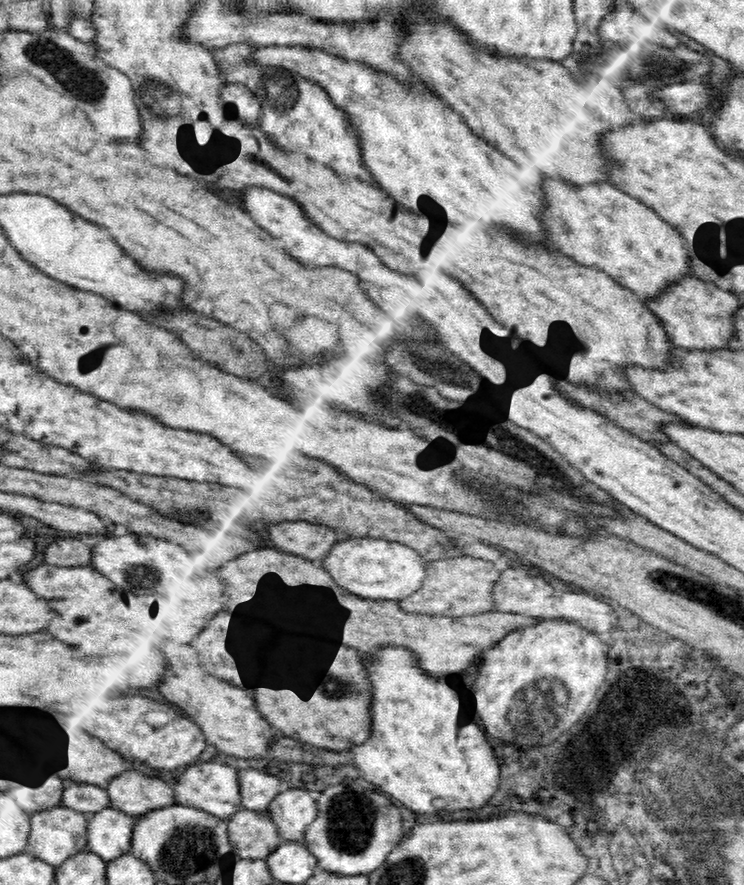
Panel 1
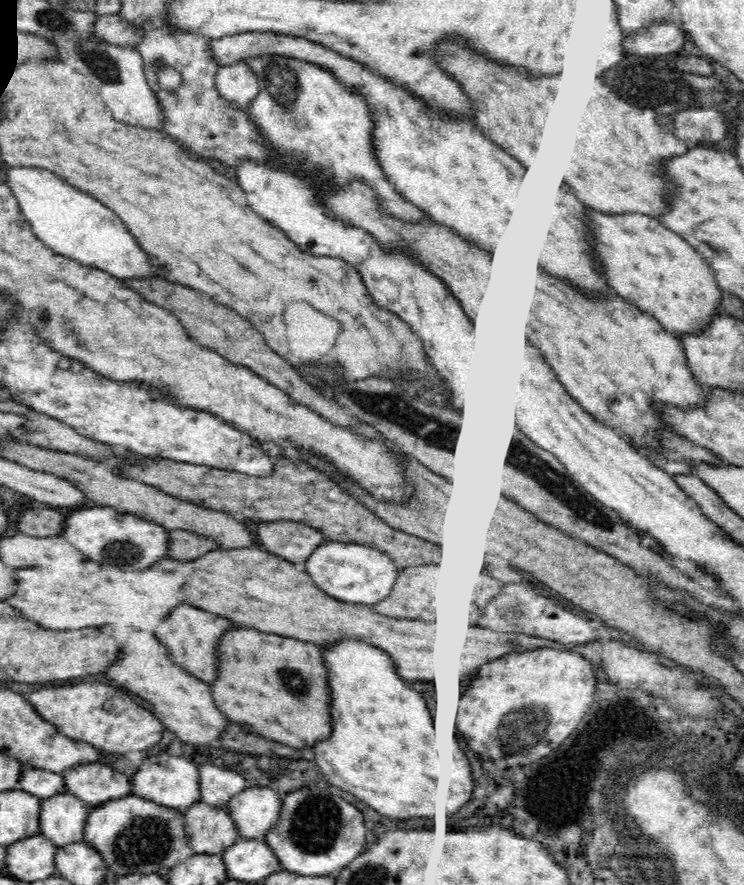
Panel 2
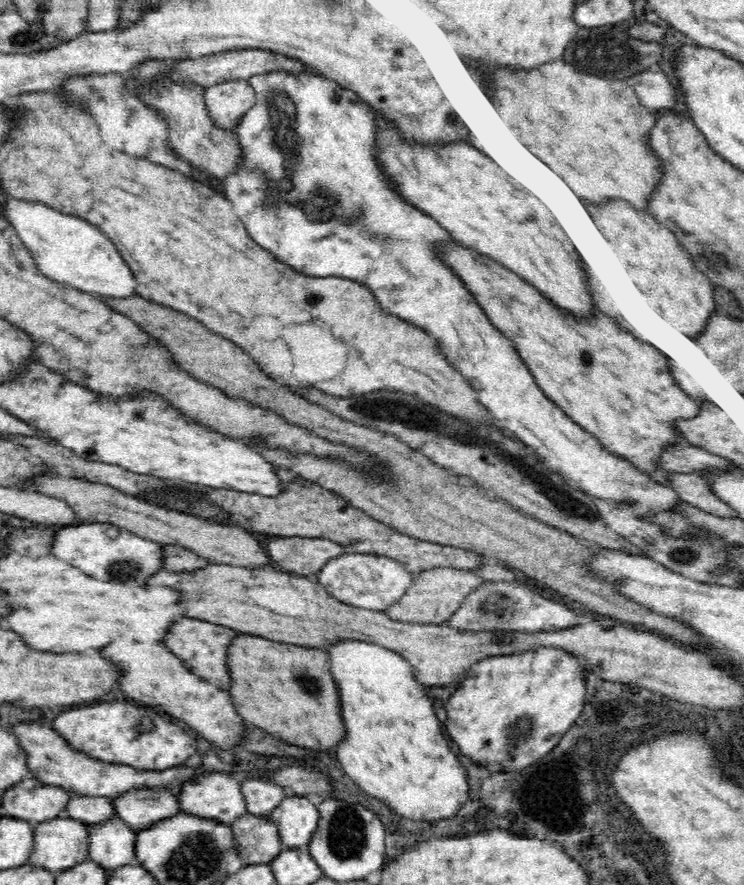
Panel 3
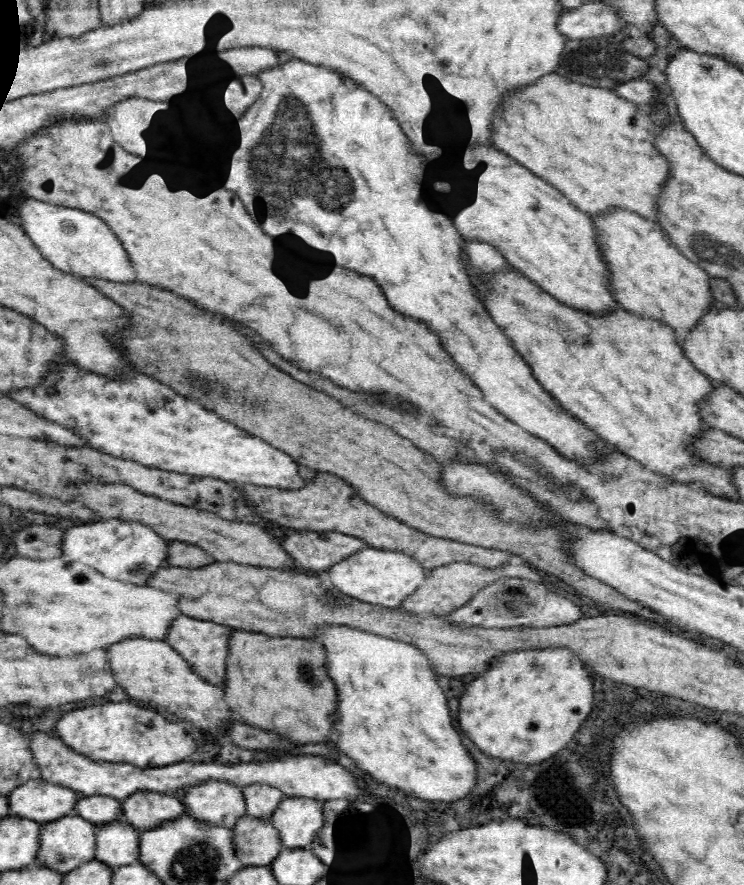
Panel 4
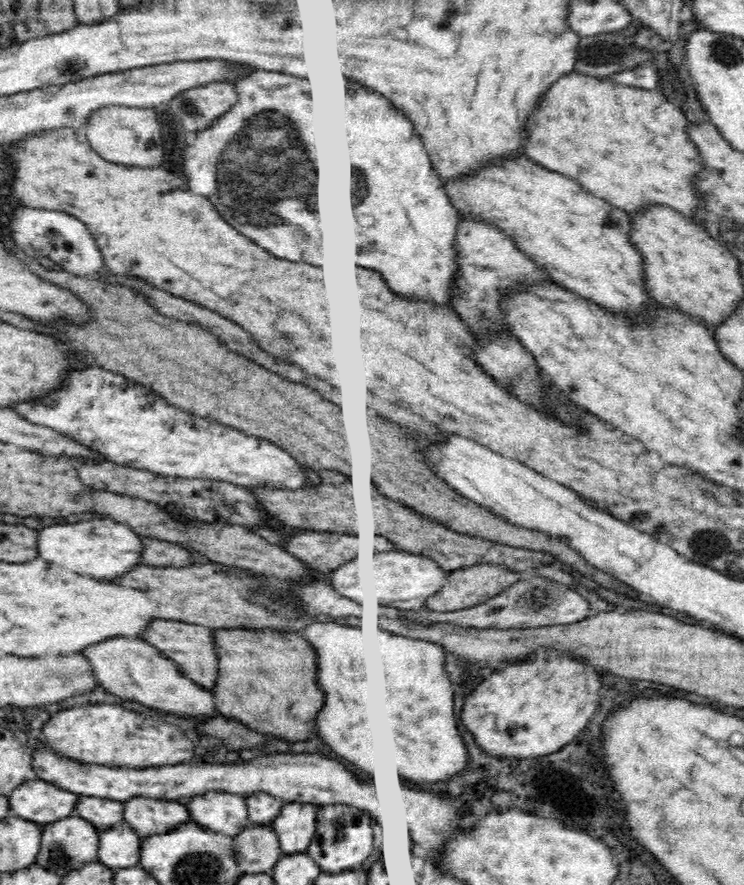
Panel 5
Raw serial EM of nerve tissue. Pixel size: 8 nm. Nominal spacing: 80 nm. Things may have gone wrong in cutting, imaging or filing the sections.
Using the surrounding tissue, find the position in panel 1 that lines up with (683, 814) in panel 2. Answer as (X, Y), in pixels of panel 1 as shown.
(700, 787)

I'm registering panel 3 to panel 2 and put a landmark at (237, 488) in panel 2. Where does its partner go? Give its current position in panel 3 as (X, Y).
(236, 504)

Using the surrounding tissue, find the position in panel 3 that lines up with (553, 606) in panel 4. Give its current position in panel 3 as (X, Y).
(540, 612)

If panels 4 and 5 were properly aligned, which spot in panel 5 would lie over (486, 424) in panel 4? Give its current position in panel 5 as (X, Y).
(495, 414)

